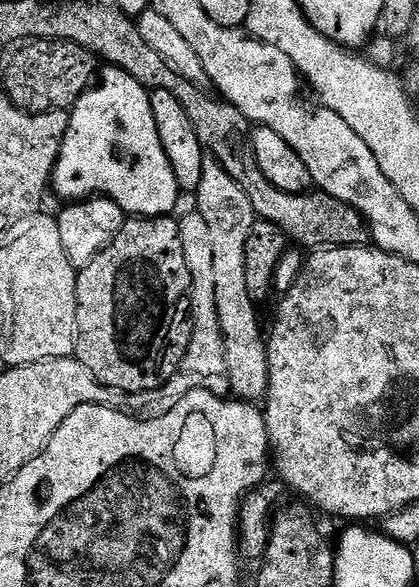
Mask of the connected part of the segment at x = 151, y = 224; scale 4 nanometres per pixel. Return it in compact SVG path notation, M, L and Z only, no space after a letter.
M149 216L146 218L128 218L121 226L117 238L109 242L89 262L89 266L78 269L75 278L75 297L77 298L77 318L75 319L75 355L74 359L80 360L91 371L104 388L113 388L116 393L152 392L165 386L177 373L185 354L189 350L189 342L193 334L191 325L191 275L189 266L185 266L185 250L181 250L181 230L178 219L171 216Z

